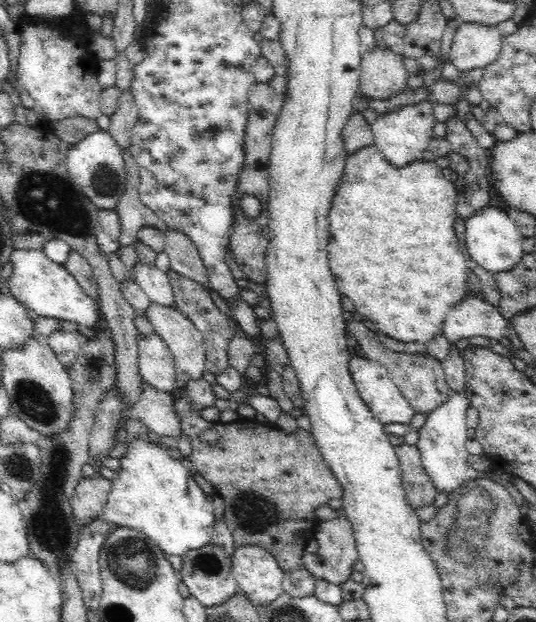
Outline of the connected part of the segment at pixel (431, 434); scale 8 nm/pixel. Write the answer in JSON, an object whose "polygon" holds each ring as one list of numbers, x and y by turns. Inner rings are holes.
{"polygon":[[464,394,450,396,446,403,427,414,424,425,418,429,415,446,421,456,421,467,425,470,427,478,431,480,433,489,439,493,445,493,448,499,467,479,475,479,475,475,481,473,471,468,467,462,467,457,469,457,466,446,468,427,465,424,465,416,467,409,470,408,469,405]]}

